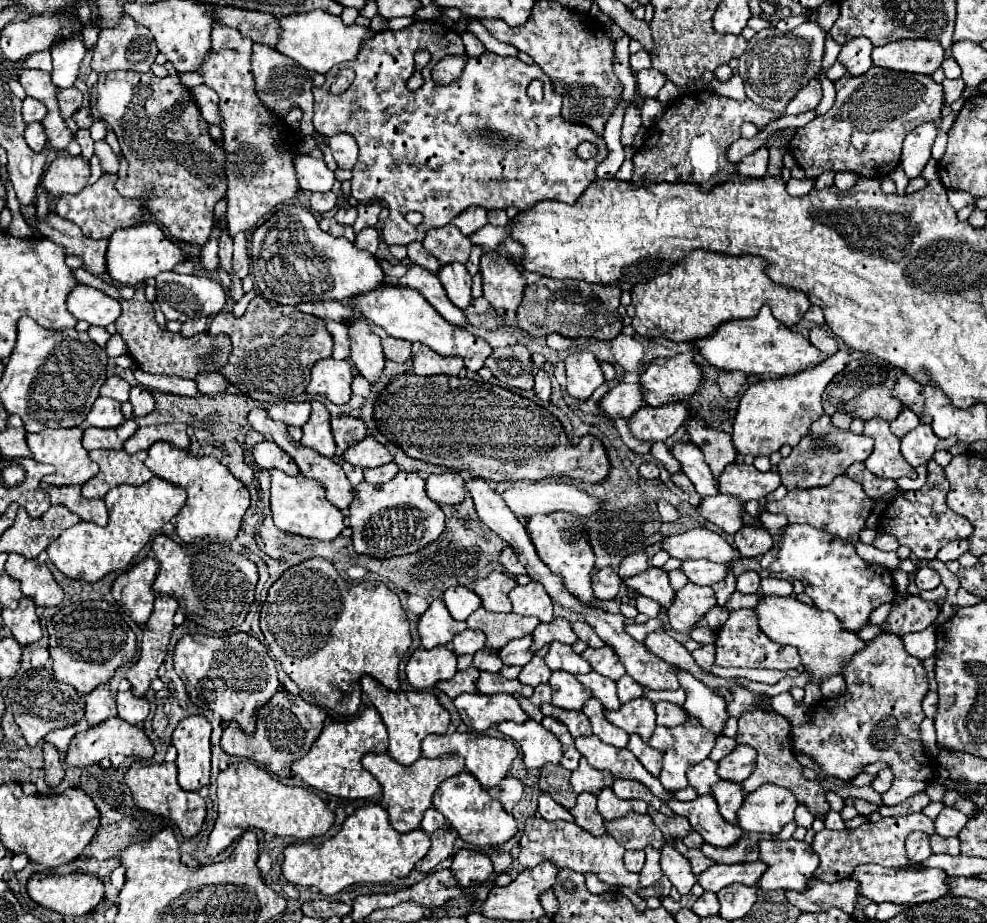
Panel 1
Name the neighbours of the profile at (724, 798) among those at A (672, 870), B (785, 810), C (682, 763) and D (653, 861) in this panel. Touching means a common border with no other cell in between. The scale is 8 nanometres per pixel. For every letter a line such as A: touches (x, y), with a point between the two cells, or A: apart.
A: apart
B: touches (739, 808)
C: apart
D: apart

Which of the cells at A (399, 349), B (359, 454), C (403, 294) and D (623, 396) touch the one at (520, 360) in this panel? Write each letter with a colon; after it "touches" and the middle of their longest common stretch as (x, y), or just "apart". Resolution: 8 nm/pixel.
A: apart
B: apart
C: touches (487, 357)
D: apart

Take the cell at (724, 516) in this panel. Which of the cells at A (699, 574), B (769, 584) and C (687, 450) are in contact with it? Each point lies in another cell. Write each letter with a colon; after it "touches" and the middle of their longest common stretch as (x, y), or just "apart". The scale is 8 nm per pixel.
A: apart
B: apart
C: touches (710, 495)

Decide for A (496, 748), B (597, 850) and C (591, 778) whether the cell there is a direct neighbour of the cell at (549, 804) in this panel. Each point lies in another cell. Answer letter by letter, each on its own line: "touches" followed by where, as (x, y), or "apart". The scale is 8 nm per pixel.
A: apart
B: touches (555, 820)
C: apart

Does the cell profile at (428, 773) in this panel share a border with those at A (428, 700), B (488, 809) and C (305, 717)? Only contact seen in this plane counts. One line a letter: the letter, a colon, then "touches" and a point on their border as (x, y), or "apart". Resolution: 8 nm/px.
A: touches (400, 762)
B: touches (441, 783)
C: apart

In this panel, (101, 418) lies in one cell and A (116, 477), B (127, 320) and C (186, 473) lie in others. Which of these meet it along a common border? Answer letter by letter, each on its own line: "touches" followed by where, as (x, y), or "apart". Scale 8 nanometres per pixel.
A: apart
B: apart
C: apart

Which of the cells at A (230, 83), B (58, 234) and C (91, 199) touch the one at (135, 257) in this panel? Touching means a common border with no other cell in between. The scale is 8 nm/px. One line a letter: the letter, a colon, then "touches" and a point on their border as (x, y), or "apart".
A: apart
B: touches (105, 258)
C: touches (123, 227)

